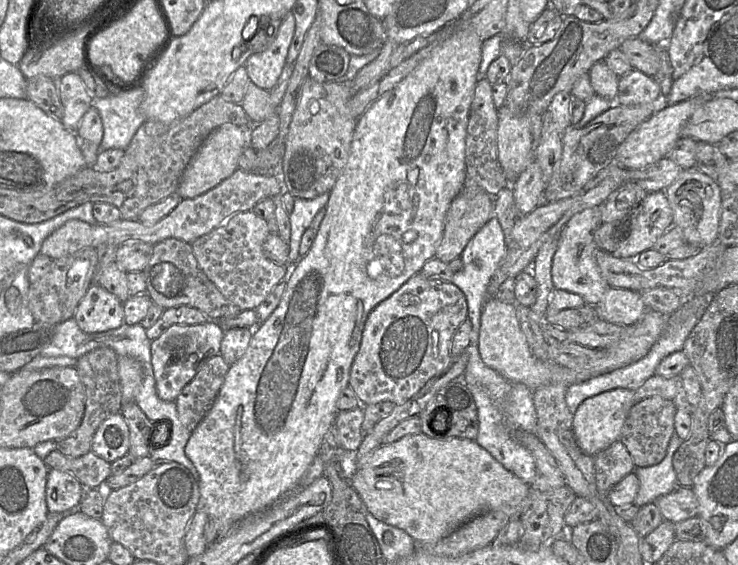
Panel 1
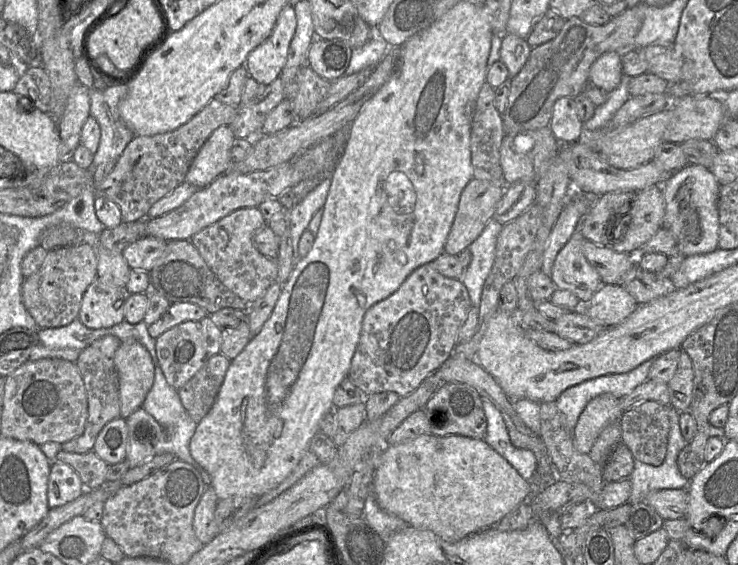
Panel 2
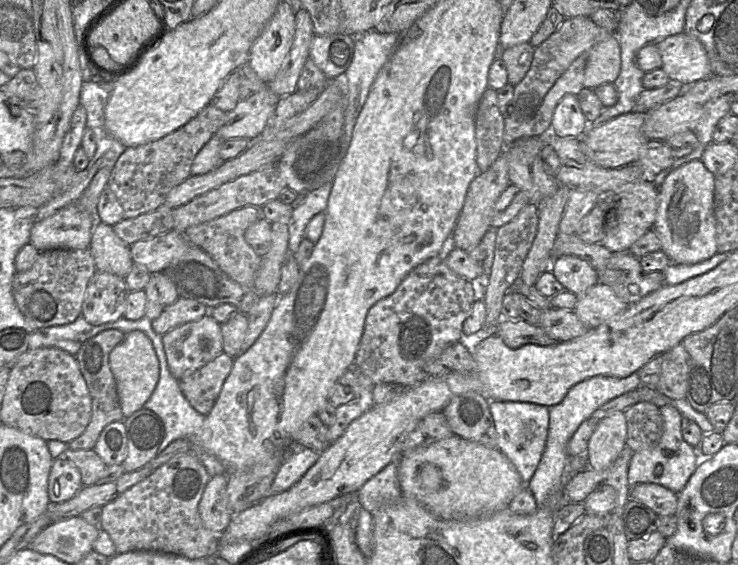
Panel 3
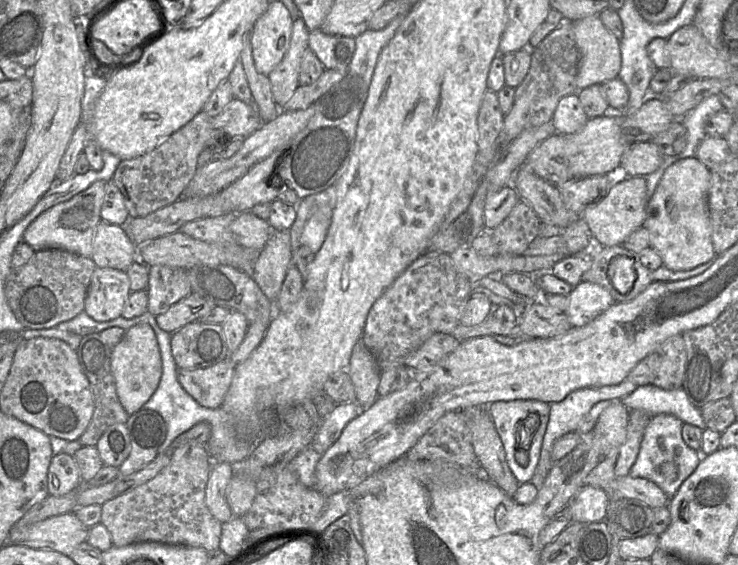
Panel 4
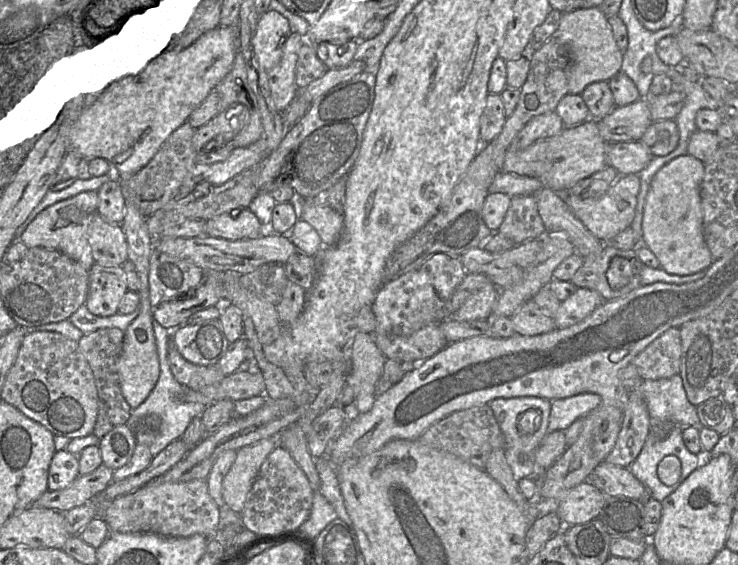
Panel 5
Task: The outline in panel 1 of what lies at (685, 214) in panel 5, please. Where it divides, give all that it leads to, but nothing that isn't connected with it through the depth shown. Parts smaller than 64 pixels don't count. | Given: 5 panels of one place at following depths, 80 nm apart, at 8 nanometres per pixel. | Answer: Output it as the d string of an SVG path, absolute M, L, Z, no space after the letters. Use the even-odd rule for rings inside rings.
M696 168L683 169L679 177L664 190L673 213L673 225L680 227L688 243L703 248L718 241L722 192L717 182Z

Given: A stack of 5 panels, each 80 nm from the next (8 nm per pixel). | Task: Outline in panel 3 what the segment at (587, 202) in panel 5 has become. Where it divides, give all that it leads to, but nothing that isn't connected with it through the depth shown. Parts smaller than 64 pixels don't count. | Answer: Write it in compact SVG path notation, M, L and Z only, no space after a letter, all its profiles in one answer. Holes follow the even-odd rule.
M639 180L629 190L613 195L615 207L604 218L605 235L600 244L611 252L627 252L631 245L652 229L658 207L658 187L653 181Z

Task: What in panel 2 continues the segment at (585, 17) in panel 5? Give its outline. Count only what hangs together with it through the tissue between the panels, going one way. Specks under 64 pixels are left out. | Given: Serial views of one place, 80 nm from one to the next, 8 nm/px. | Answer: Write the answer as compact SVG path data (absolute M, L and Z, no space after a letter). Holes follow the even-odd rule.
M620 51L602 54L591 65L589 84L609 93L621 82L623 75Z

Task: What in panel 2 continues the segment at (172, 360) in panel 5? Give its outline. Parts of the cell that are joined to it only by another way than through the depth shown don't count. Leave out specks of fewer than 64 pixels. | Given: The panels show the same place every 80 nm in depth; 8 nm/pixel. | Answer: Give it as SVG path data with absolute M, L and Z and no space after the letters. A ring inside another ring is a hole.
M214 355L178 390L183 407L195 423L210 411L230 363L225 355Z

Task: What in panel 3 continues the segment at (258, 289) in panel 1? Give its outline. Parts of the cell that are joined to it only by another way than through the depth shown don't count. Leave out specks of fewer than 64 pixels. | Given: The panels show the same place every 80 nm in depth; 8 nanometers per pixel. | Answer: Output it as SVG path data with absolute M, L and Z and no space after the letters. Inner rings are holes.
M246 206L211 221L191 226L186 230L185 236L193 246L209 254L232 280L243 286L254 287L262 258L246 242L245 231L260 219L259 207Z

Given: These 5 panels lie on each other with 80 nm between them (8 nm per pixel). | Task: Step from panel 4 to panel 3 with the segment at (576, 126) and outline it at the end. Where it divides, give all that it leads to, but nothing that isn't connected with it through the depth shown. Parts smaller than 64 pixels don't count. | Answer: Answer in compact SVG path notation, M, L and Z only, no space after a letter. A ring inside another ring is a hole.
M566 94L557 104L552 122L551 133L574 138L581 137L586 130L586 118L579 106L577 96Z

